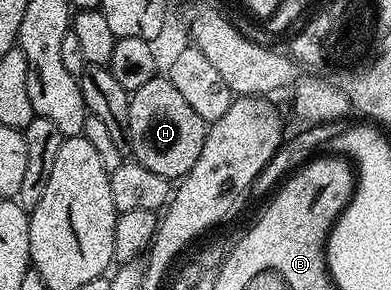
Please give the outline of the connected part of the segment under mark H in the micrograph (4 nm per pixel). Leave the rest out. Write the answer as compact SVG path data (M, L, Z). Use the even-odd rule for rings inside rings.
M158 75L151 83L143 83L129 98L128 148L133 148L132 160L138 161L147 171L170 179L180 179L195 167L199 151L207 132L207 123L187 104L187 99L175 91L168 76Z

